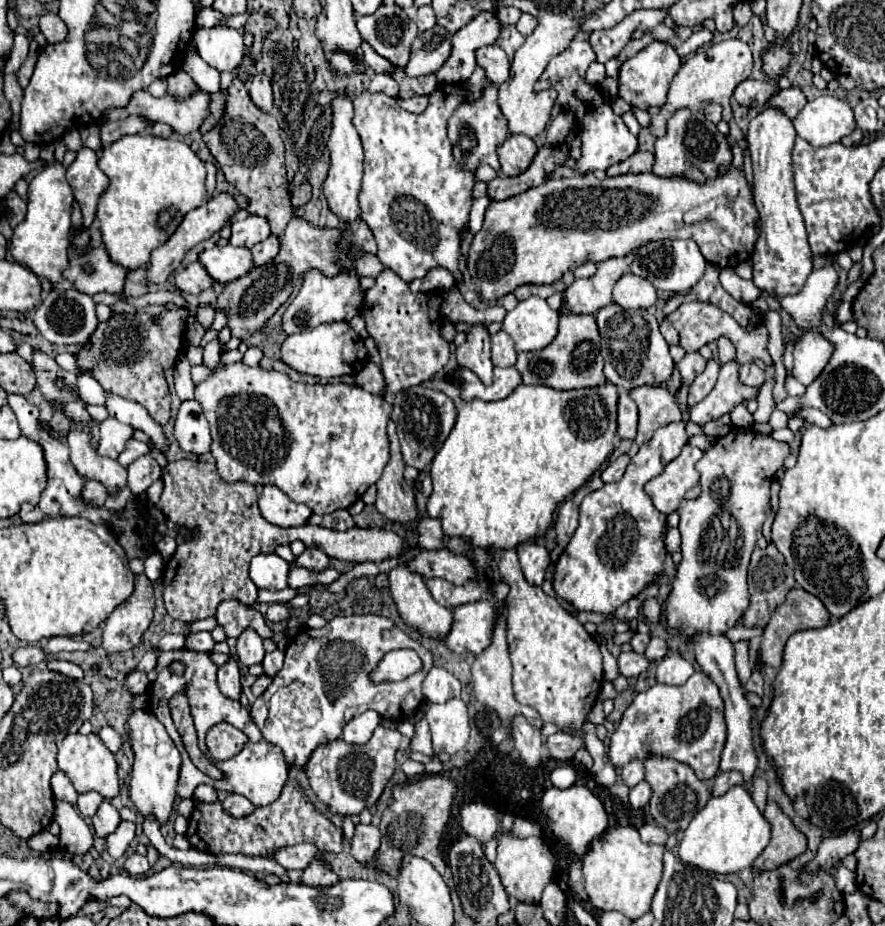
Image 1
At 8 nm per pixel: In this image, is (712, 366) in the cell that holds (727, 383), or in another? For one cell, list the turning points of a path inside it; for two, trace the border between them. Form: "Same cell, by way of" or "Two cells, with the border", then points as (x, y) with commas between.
Two cells, with the border (690, 420), (689, 411), (691, 411), (691, 407), (703, 401), (711, 393), (713, 387), (715, 387), (721, 365)

